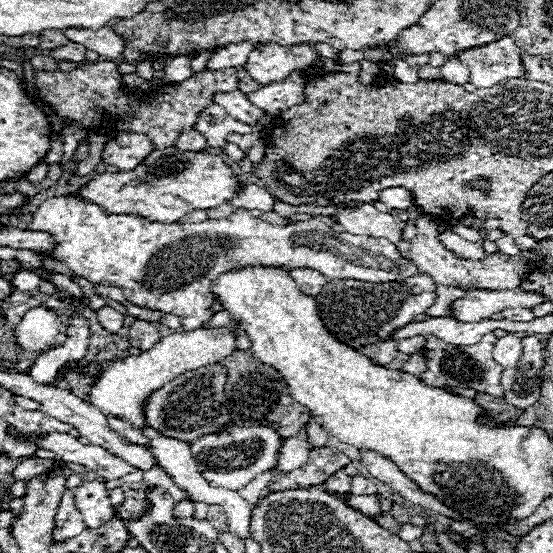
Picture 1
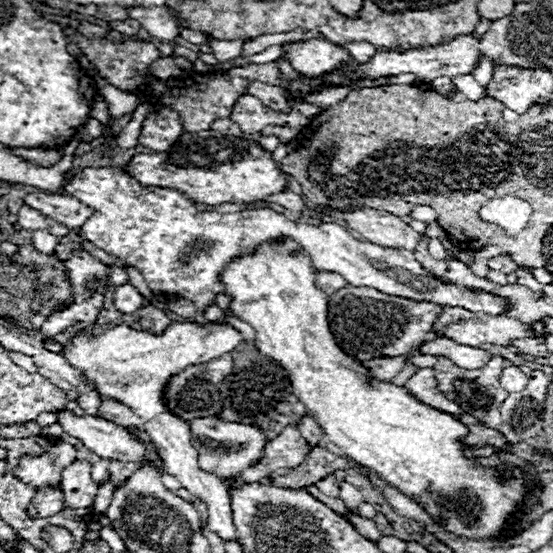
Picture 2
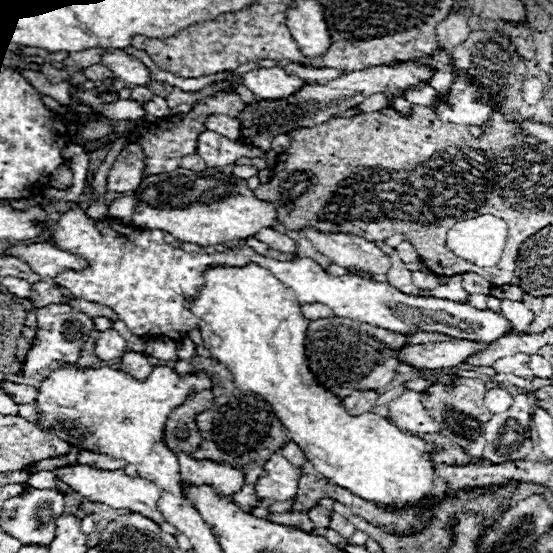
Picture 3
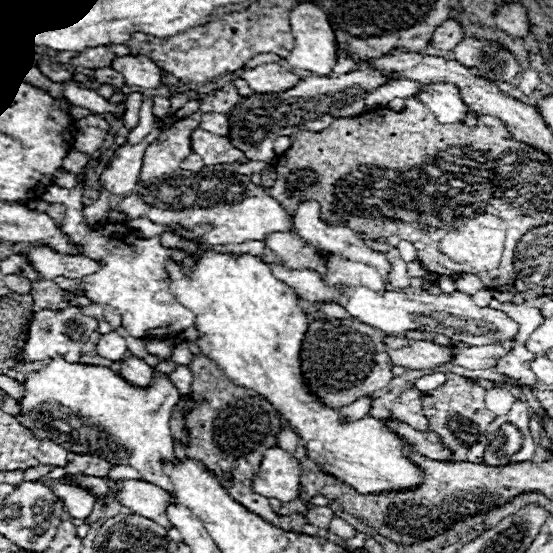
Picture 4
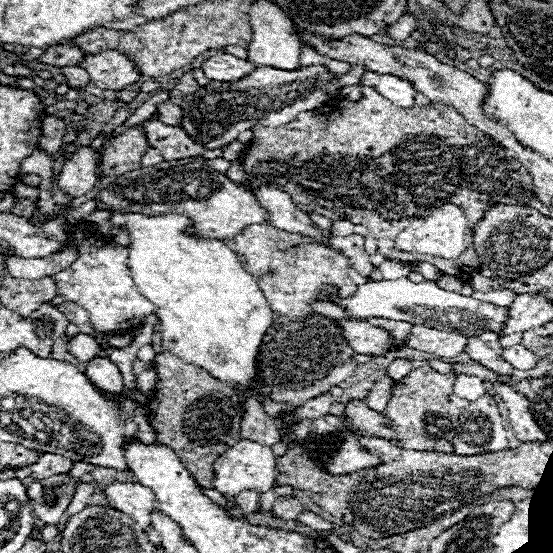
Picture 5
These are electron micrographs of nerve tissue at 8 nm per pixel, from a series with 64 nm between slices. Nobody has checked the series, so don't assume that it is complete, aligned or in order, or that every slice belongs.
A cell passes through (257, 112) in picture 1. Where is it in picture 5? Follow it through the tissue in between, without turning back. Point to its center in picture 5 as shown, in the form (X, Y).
(168, 113)

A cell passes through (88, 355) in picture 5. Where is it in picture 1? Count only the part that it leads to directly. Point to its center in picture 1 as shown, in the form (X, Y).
(111, 319)

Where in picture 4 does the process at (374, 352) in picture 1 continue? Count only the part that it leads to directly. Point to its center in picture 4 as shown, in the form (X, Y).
(359, 409)

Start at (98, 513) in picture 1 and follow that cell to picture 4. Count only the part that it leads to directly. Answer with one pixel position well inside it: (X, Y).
(67, 546)

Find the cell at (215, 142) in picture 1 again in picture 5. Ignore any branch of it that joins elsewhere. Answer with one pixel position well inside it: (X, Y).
(173, 142)

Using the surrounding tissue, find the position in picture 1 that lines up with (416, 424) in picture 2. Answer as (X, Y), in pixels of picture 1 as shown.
(417, 407)

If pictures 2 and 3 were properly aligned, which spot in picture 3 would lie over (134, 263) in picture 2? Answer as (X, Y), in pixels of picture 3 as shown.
(112, 306)

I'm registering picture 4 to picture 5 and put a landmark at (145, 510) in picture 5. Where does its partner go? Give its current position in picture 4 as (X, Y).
(174, 515)

